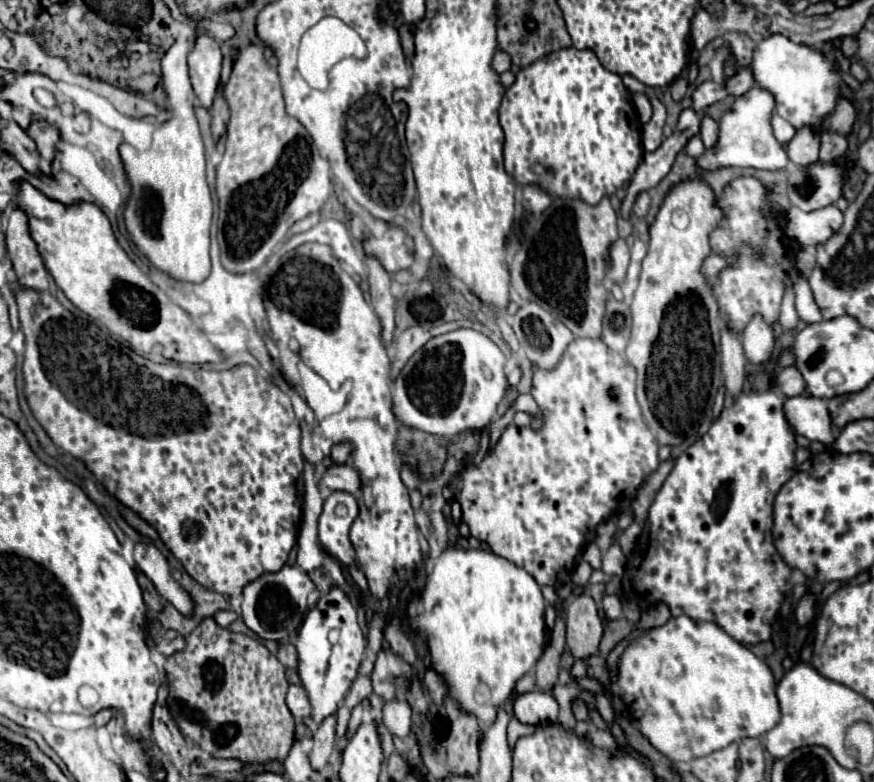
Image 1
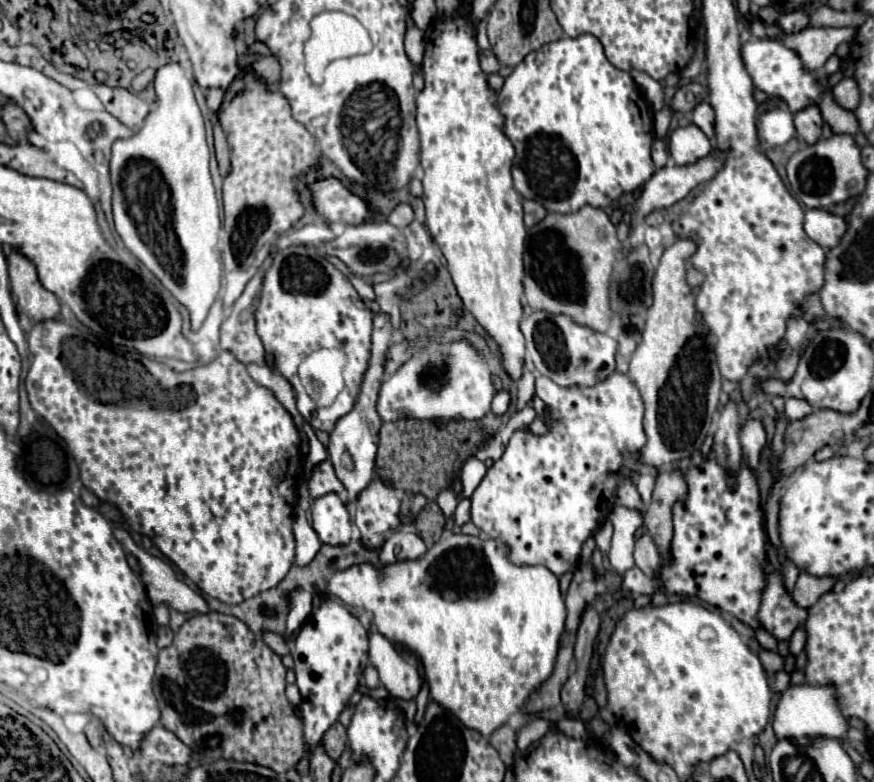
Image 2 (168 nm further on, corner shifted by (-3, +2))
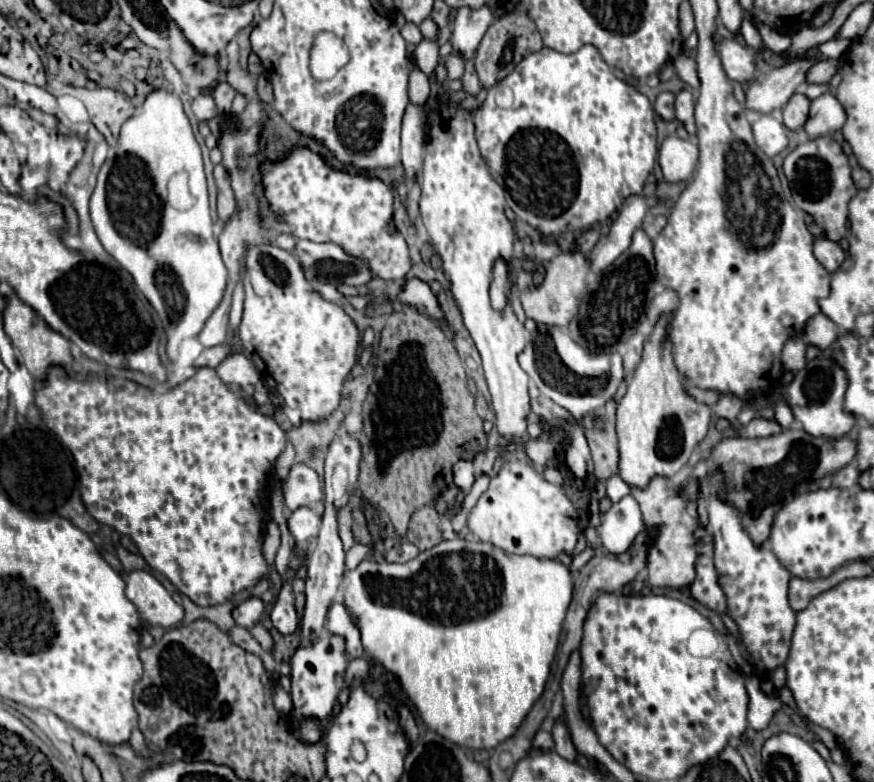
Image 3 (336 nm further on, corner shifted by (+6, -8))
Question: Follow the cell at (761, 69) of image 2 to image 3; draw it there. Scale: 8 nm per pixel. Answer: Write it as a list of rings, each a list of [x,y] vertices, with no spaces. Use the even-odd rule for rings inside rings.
[[[723,40],[717,48],[719,48],[719,56],[723,60],[725,74],[731,80],[735,80],[739,84],[755,80],[757,62],[745,46],[741,46],[737,40]]]

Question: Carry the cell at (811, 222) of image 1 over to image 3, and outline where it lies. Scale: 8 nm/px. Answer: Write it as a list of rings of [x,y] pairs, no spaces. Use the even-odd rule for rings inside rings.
[[[825,236],[813,240],[813,254],[829,272],[835,272],[845,258],[845,250]]]

